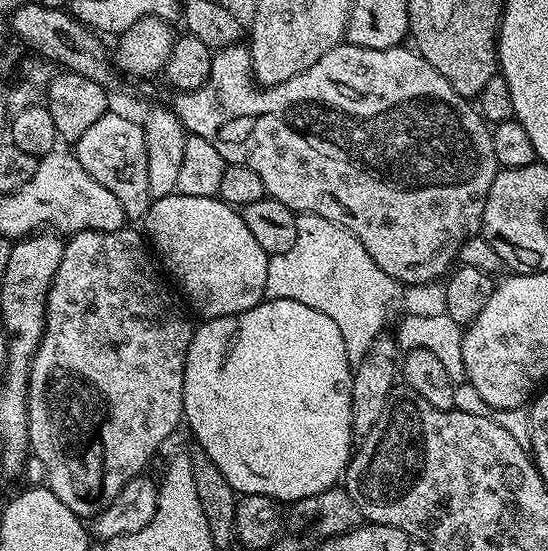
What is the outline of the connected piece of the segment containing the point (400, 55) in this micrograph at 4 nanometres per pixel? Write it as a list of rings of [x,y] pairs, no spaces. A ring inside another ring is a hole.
[[[346,42],[329,50],[313,66],[304,72],[298,72],[293,78],[281,82],[272,88],[260,86],[251,73],[251,53],[242,43],[228,48],[220,48],[212,55],[209,78],[197,90],[180,92],[174,97],[173,111],[183,123],[186,131],[193,136],[205,138],[217,149],[217,154],[228,164],[244,164],[261,178],[263,191],[270,199],[289,206],[296,214],[308,212],[321,218],[329,218],[329,222],[339,224],[345,230],[352,232],[369,250],[369,258],[389,274],[389,278],[399,281],[400,285],[427,284],[430,280],[446,277],[452,271],[453,261],[457,253],[470,236],[480,235],[483,226],[483,211],[485,198],[489,194],[489,186],[493,186],[493,178],[499,172],[499,163],[493,154],[491,128],[488,121],[479,114],[479,109],[466,96],[458,96],[453,86],[425,58],[407,46],[386,48],[385,50],[369,50],[356,44]]]

